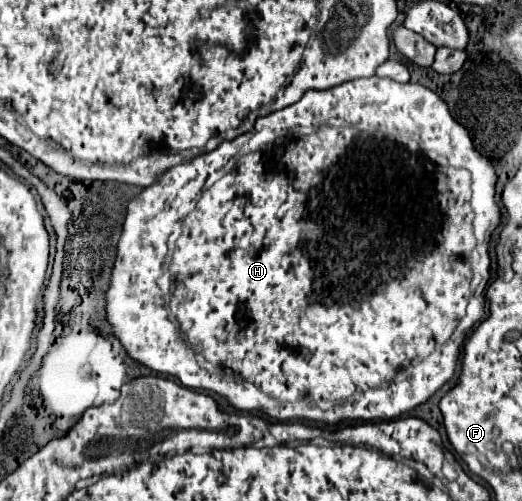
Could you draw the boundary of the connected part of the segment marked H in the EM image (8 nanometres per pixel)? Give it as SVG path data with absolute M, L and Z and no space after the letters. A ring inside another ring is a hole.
M378 76L350 80L346 84L340 84L322 92L310 90L296 104L286 106L278 112L272 112L264 118L258 118L256 126L248 134L242 134L232 142L222 142L214 152L202 154L190 164L174 166L166 174L162 174L158 184L144 188L128 204L124 232L118 242L120 252L118 252L118 260L114 262L112 282L106 294L108 322L114 328L114 336L124 344L126 352L136 362L156 372L164 372L164 374L180 378L180 382L186 388L204 388L204 390L216 392L228 398L232 406L244 412L258 410L272 418L278 418L278 421L310 418L310 420L320 420L326 424L398 418L400 414L426 402L452 376L452 372L456 370L458 348L466 332L474 326L476 320L480 320L480 308L484 306L482 292L488 284L488 264L490 264L488 240L492 230L500 224L500 208L494 202L494 186L496 186L496 174L492 164L474 148L466 128L454 122L446 102L432 90L420 84L412 84L412 82L398 84L392 78L378 78ZM296 128L309 128L309 134L302 131L301 134L288 134Z

